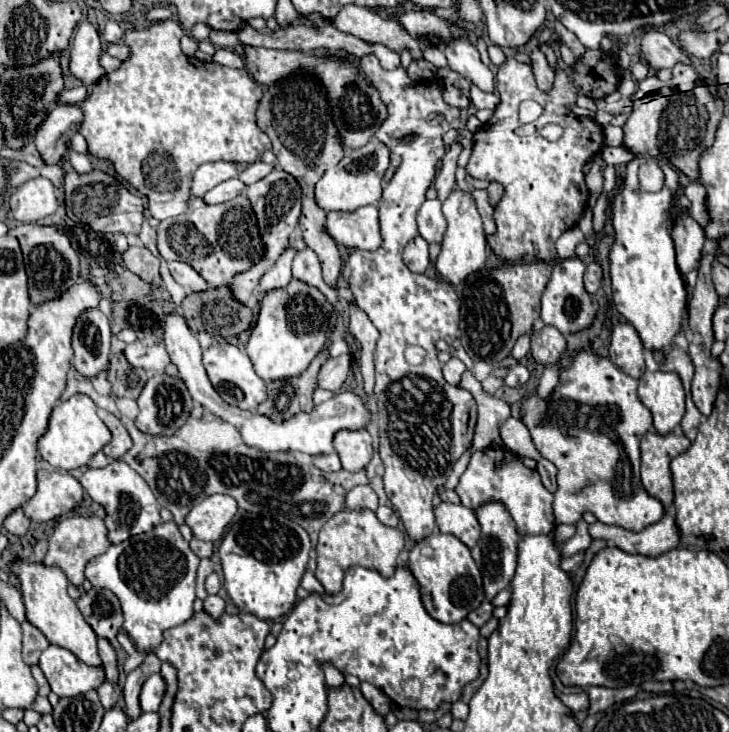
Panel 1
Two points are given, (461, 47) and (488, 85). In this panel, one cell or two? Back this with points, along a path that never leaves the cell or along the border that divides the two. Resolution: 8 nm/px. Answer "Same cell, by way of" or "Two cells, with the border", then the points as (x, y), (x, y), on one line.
Same cell, by way of (472, 66)

